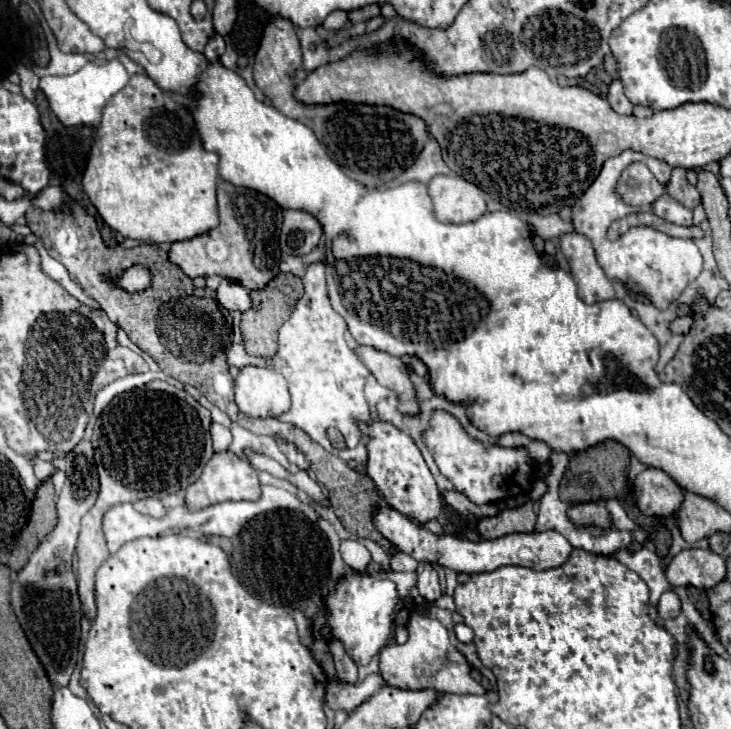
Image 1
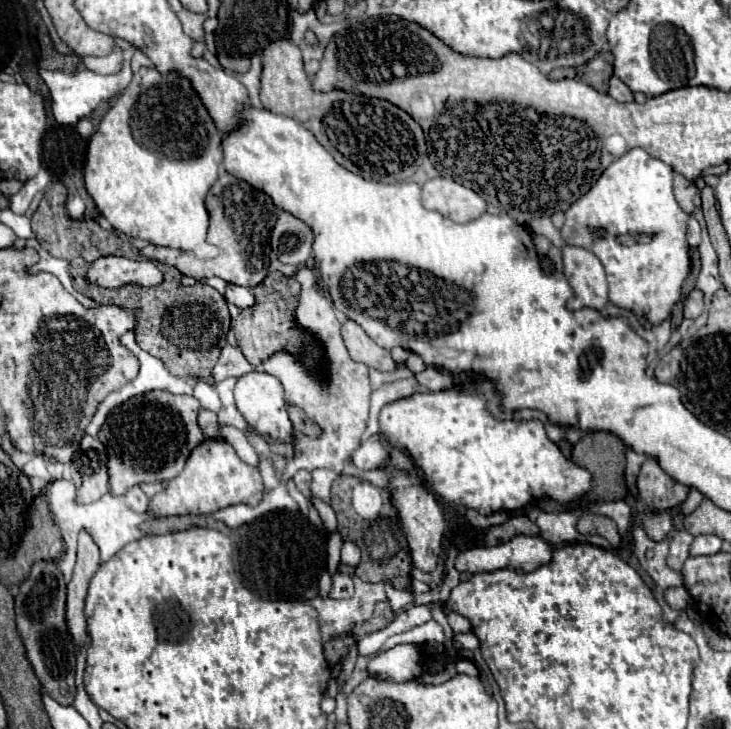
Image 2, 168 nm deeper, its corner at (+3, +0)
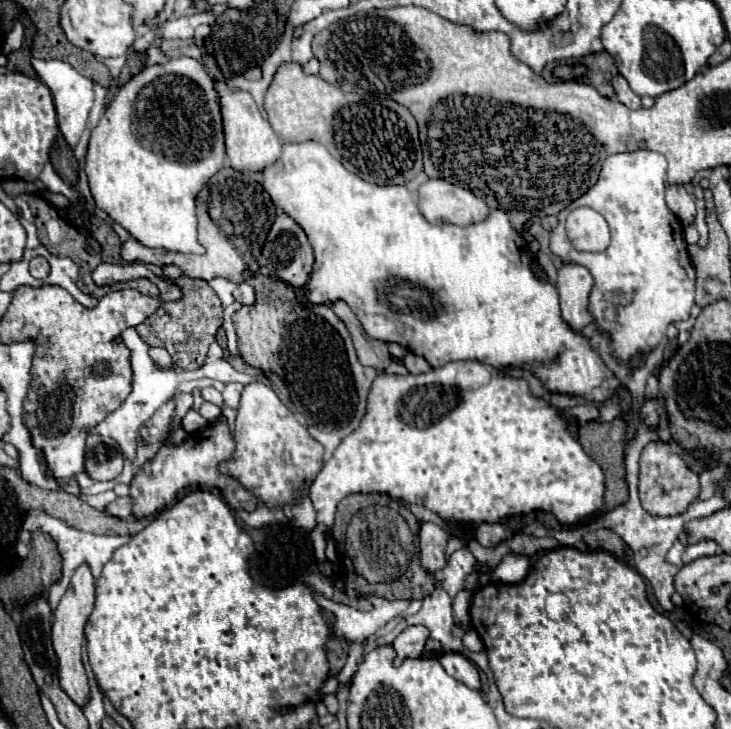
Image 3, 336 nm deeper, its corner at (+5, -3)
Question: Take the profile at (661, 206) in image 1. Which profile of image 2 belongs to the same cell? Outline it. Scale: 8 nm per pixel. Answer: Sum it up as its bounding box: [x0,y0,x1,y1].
[561,148,691,324]

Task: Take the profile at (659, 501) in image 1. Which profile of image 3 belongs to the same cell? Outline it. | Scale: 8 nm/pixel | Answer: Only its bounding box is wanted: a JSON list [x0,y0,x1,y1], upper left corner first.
[639,441,699,515]

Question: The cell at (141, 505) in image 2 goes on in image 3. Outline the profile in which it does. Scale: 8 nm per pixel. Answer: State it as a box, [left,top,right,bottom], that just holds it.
[105,497,131,519]

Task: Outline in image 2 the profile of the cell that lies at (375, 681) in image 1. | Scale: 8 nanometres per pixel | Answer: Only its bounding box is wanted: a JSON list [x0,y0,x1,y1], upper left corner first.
[367,644,421,680]

